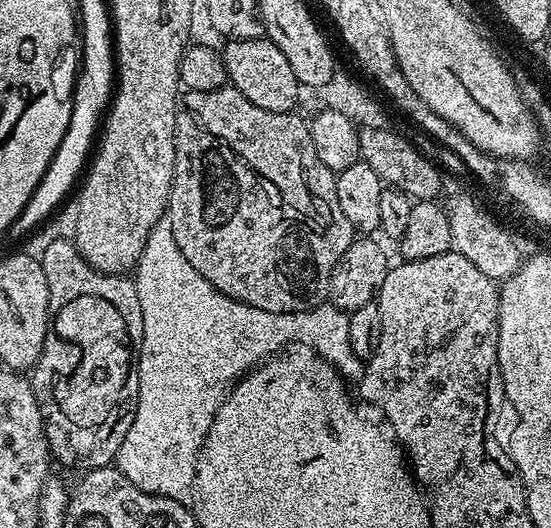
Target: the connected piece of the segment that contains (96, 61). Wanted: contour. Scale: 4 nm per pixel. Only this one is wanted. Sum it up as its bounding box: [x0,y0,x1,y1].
[22,24,116,228]

